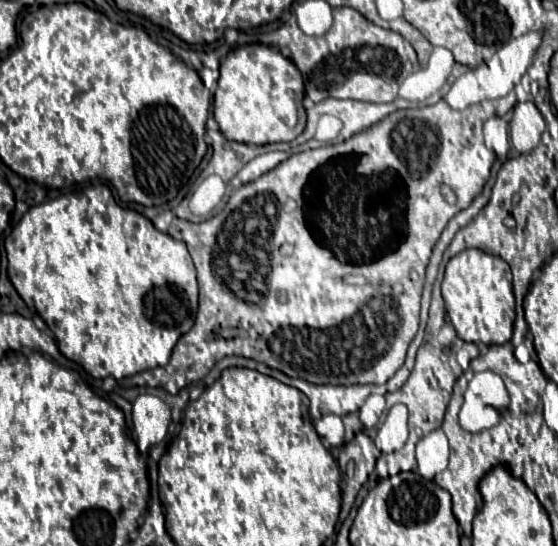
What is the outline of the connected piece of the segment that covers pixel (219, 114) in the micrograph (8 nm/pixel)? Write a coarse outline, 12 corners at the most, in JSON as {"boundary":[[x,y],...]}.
{"boundary":[[262,43],[220,65],[214,119],[230,141],[306,127],[298,67]]}

